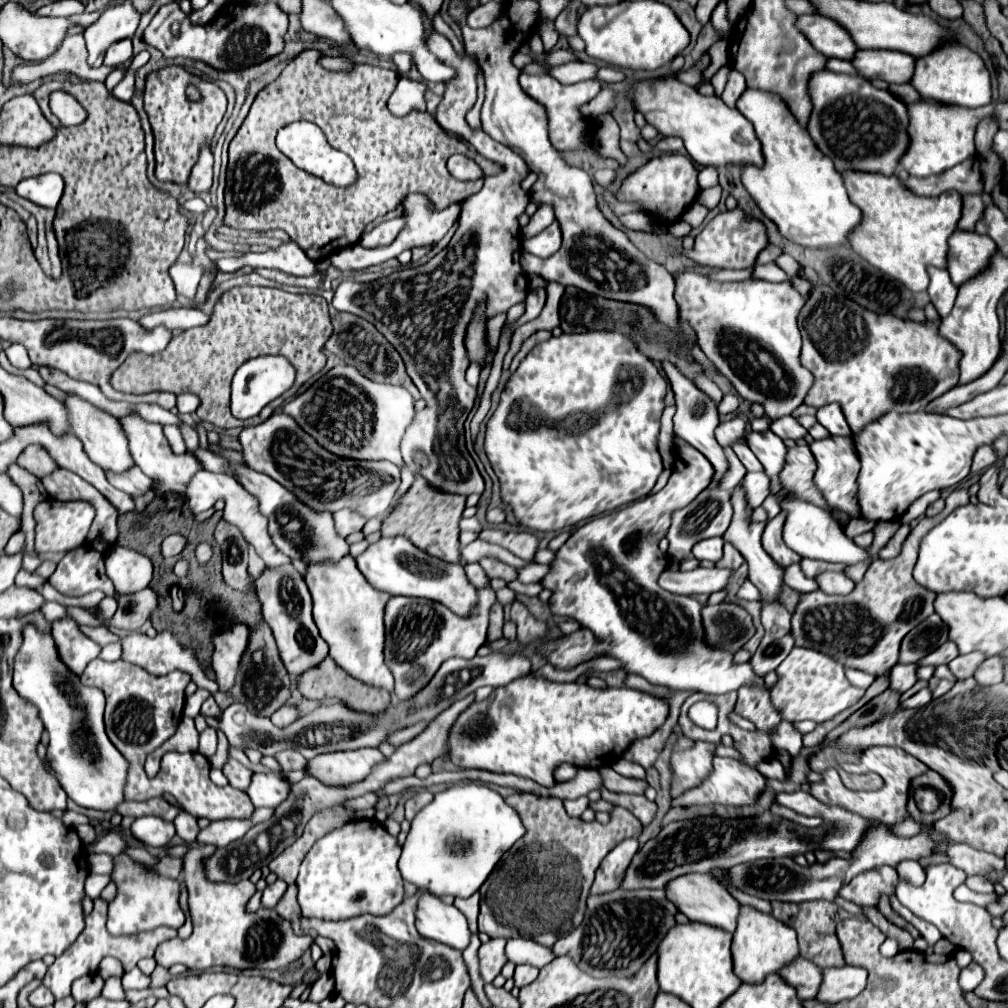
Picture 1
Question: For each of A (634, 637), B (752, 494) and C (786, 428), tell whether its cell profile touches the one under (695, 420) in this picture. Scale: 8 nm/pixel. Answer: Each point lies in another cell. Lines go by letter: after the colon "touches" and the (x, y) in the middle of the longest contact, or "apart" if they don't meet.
A: touches (707, 459)
B: apart
C: apart

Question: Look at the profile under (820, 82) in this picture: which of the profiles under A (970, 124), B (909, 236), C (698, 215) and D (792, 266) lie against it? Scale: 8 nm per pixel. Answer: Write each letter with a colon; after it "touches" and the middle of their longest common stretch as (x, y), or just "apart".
A: touches (907, 133)
B: touches (869, 171)
C: apart
D: apart

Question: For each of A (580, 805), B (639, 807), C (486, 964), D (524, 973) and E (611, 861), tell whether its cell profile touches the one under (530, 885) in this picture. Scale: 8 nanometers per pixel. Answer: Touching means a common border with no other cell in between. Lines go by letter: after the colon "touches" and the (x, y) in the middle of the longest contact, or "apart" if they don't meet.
A: touches (567, 812)
B: touches (631, 813)
C: touches (499, 937)
D: apart
E: touches (604, 857)

